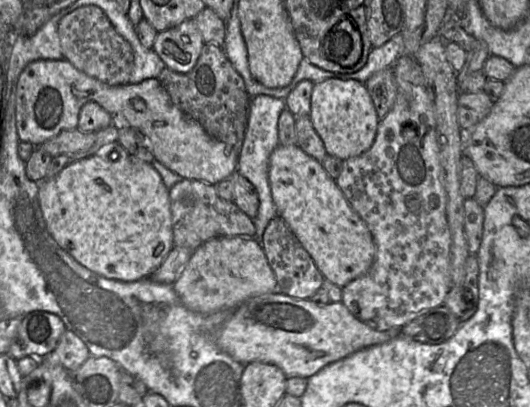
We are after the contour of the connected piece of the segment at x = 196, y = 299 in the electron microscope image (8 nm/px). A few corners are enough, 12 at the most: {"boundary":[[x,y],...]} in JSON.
{"boundary":[[201,244],[172,285],[201,314],[277,291],[262,244]]}

